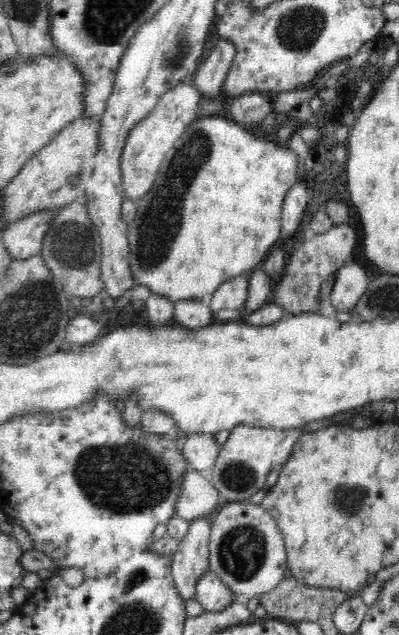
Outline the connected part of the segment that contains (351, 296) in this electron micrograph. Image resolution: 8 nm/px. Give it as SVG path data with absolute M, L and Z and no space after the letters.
M351 260L340 267L327 307L339 312L350 312L362 299L370 283L366 270Z

